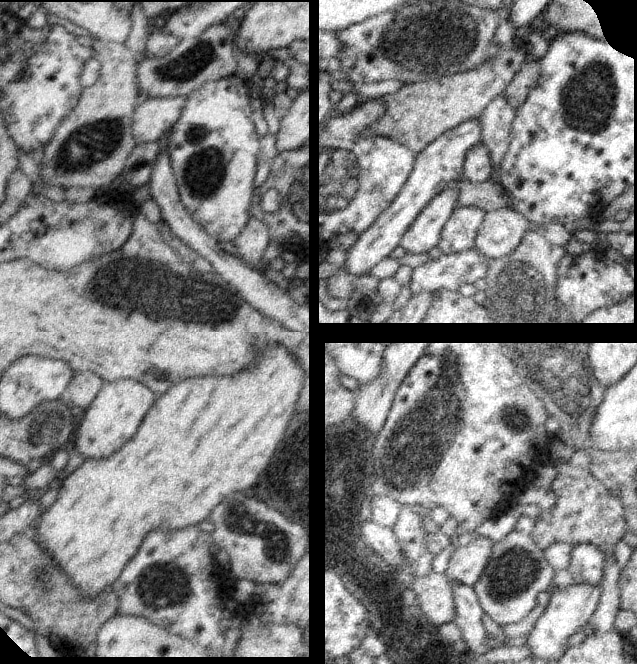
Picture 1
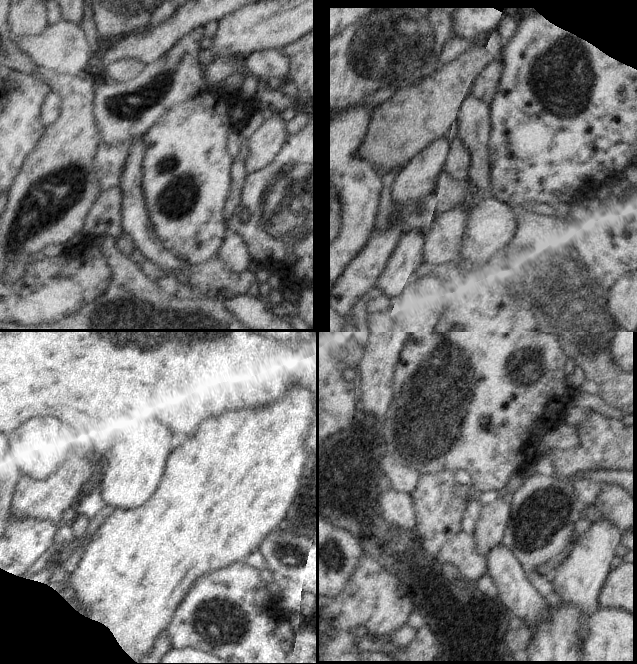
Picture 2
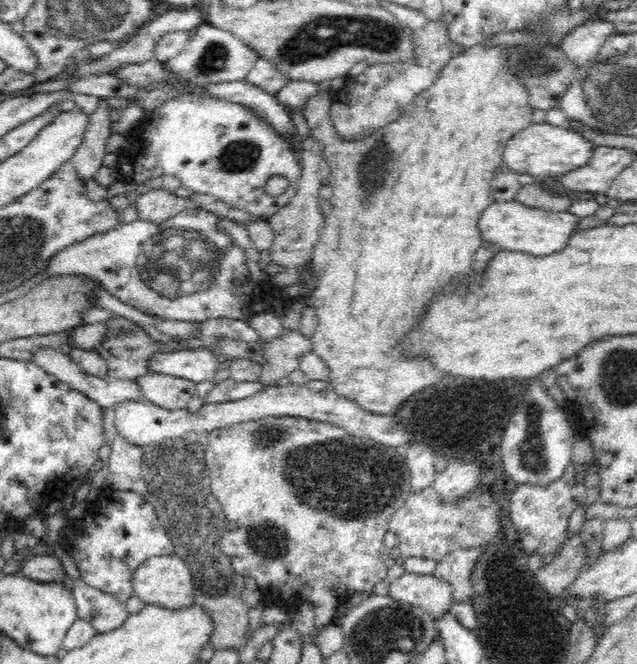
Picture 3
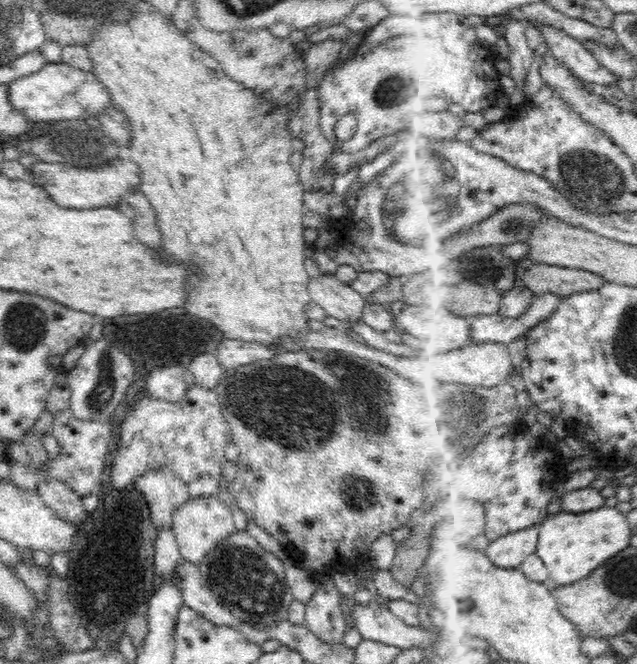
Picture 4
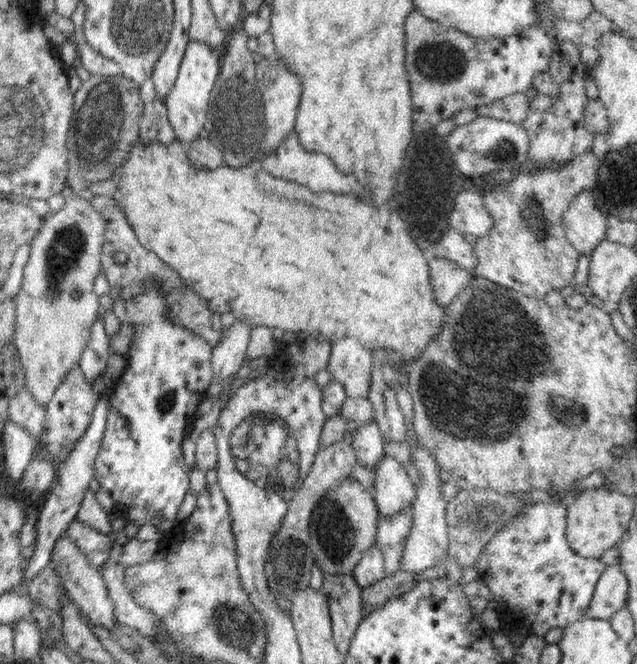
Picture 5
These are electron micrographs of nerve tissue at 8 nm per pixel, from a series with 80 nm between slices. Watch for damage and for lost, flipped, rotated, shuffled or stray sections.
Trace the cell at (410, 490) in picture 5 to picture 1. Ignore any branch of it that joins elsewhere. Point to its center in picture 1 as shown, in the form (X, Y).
(460, 233)

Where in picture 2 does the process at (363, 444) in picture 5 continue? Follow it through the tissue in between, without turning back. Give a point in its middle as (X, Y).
(399, 276)

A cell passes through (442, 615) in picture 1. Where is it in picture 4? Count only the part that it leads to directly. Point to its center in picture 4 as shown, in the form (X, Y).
(162, 491)

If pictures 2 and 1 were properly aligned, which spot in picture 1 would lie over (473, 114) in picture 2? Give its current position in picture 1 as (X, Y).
(493, 126)

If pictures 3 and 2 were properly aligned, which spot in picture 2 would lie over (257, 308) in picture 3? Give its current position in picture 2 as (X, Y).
(294, 290)

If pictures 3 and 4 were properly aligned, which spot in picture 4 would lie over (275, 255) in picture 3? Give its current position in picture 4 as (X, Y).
(335, 203)

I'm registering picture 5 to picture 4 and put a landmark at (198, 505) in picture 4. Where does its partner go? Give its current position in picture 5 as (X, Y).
(595, 271)

